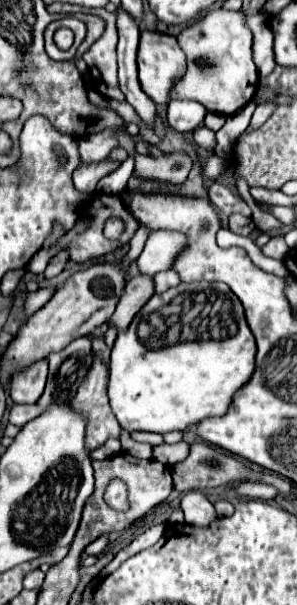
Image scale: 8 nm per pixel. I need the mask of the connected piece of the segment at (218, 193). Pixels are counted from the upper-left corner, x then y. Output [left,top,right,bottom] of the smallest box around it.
[208,181,252,219]

